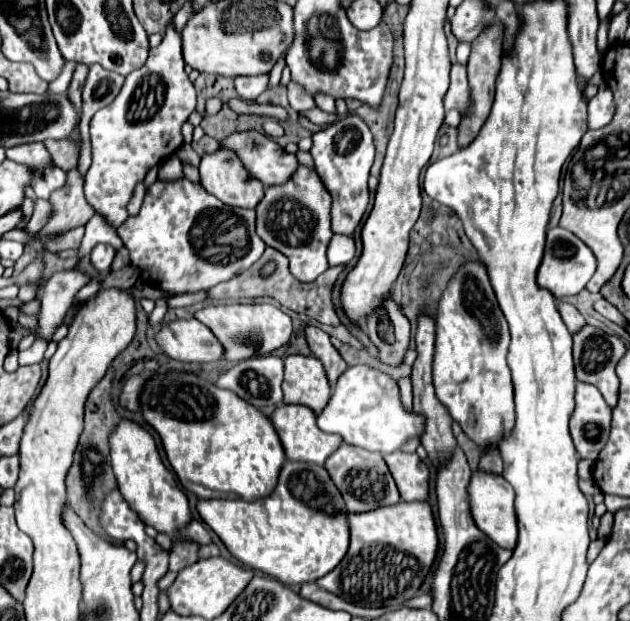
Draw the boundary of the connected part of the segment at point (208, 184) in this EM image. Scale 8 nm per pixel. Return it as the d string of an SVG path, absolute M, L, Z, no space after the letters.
M217 150L201 158L201 186L227 206L255 208L265 186L249 176L241 160L227 150Z

